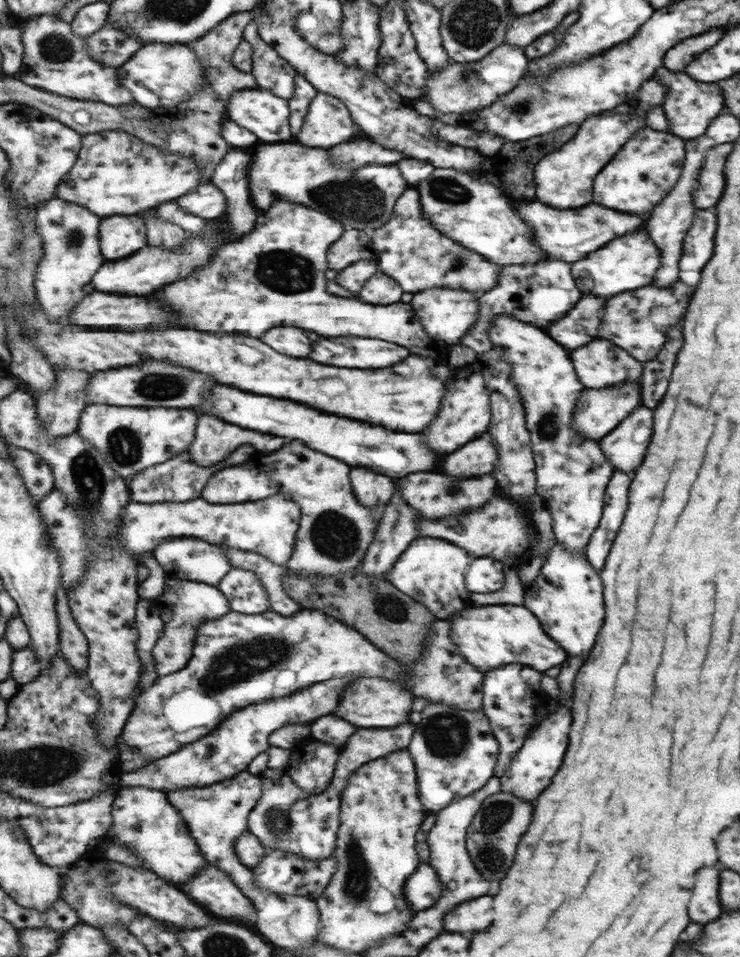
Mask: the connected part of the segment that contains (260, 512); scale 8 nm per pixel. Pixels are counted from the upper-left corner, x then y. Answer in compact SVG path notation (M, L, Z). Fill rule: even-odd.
M283 495L245 504L209 504L203 498L185 504L131 502L125 509L116 535L120 545L129 549L135 558L143 552L154 553L166 538L193 536L241 552L260 553L275 564L287 566L296 552L301 519L299 503Z

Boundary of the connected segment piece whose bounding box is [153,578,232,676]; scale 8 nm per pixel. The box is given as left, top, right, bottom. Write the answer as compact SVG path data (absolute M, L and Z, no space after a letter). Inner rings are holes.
M167 578L164 593L154 601L165 621L164 635L159 639L153 651L156 664L159 664L158 673L161 676L172 675L187 667L188 662L193 658L194 646L201 625L217 620L232 610L228 596L225 596L219 587L175 578Z

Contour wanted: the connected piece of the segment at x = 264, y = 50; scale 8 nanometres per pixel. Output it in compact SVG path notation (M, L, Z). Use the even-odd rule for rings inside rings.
M251 20L243 32L243 40L254 46L252 75L256 79L257 88L269 88L277 92L277 96L293 98L296 91L297 69L258 34L258 24Z

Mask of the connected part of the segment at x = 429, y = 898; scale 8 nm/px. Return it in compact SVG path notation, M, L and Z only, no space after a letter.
M428 862L417 868L415 874L409 878L405 889L408 894L409 907L417 913L433 907L433 902L439 900L443 892L439 876Z

